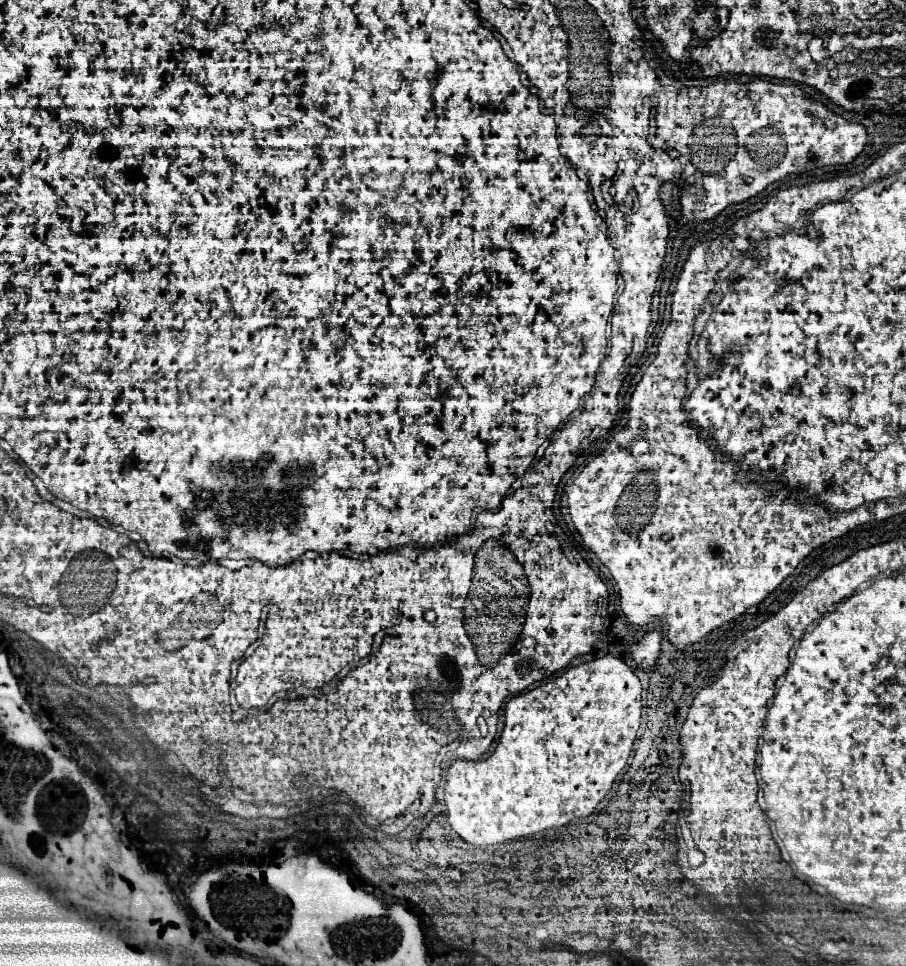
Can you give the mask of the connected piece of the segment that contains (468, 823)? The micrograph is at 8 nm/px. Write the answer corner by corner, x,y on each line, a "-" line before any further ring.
603,656
603,658
591,660
587,664
569,668
557,680
547,682
543,686
537,686
533,690
527,690
519,696
513,696
505,706
505,726
503,726
503,732
501,732
501,738
497,742
495,752
489,758
477,760
477,762
455,760
445,774
445,798
443,800
445,800
445,806
447,806
447,820
449,820
451,828
467,844
471,844
475,848
485,848
485,846
495,846
495,844
501,844
501,842
507,842
507,840
531,836
531,834
543,832
547,828
565,826
571,820
577,820
577,818
587,818
597,808
597,804
607,796
617,774
625,768
627,758
629,758
631,748
633,748
633,740
635,740
637,730
639,730
639,720
641,720
641,682
633,674
633,670
623,660
619,660
615,656

